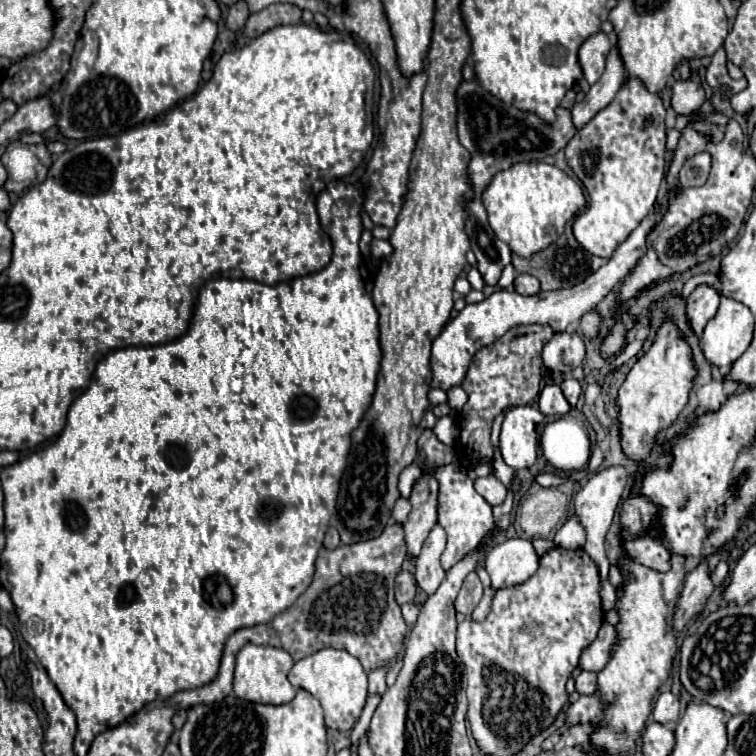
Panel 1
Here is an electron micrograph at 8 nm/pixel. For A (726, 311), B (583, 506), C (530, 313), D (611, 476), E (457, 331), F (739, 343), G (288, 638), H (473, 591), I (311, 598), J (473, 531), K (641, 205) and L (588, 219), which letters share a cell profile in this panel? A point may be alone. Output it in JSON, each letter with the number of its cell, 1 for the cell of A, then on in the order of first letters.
{"A":1,"B":2,"C":3,"D":2,"E":3,"F":1,"G":4,"H":5,"I":4,"J":6,"K":7,"L":7}

